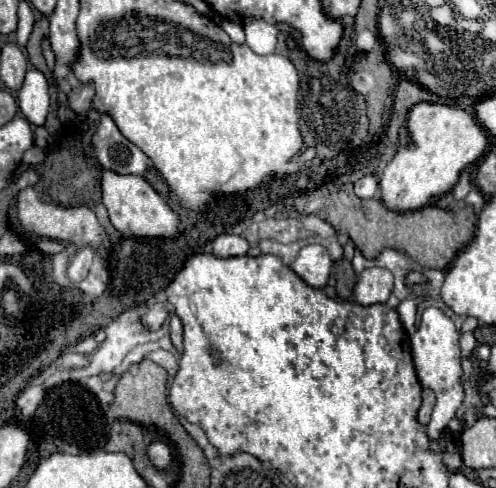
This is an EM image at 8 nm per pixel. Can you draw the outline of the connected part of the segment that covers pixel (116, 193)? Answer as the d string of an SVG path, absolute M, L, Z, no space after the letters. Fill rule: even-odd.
M96 162L96 166L102 170L102 204L106 206L110 214L112 226L122 236L132 238L178 238L180 236L180 218L178 214L168 206L168 202L142 178L136 174L118 174L114 170L102 168L102 164Z

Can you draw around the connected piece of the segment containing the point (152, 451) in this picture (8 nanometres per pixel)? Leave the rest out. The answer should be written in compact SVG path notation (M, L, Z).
M152 440L148 444L147 455L152 462L152 466L156 466L160 472L166 472L172 468L172 460L174 460L173 452L165 440Z

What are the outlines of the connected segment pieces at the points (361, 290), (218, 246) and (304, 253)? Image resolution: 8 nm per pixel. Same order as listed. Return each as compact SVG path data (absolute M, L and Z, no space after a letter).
M366 268L358 276L358 282L354 286L354 298L362 306L370 304L380 304L386 302L390 292L392 292L392 272L386 268Z
M222 234L214 240L214 254L216 256L244 256L248 252L248 240L234 234Z
M308 244L300 250L298 258L292 264L292 270L308 284L314 288L324 288L330 270L332 270L332 258L328 250L320 244Z

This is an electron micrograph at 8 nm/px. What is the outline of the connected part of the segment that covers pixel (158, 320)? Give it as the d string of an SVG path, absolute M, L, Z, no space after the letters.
M156 302L148 308L148 312L140 318L142 326L146 330L158 330L162 326L162 322L168 320L168 306L164 302Z

